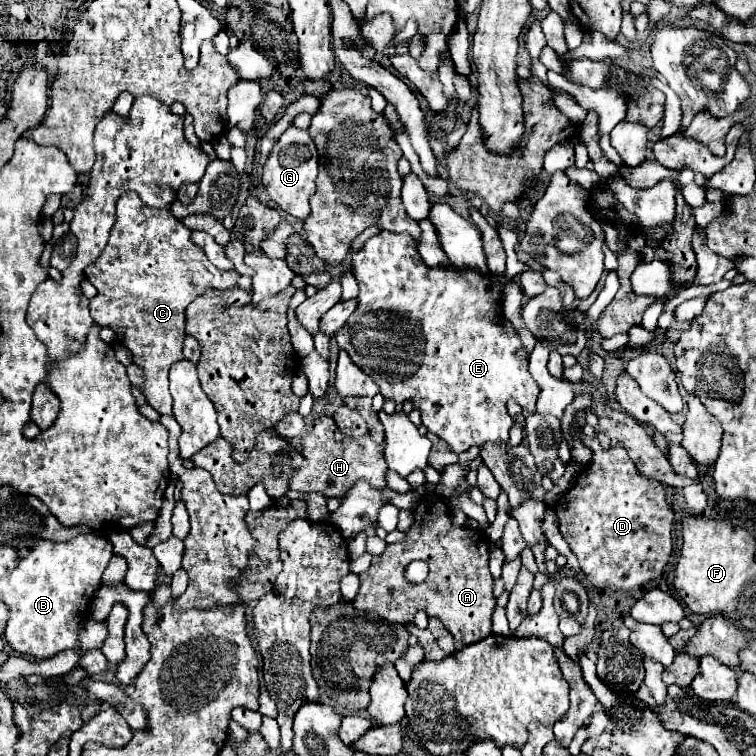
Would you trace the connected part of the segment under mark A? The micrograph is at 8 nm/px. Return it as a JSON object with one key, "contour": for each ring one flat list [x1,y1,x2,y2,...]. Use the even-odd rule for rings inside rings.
{"contour":[[436,493,432,495,422,495,416,509,414,509,414,523,410,525,410,529,406,531,404,541,400,543,392,543,386,545,384,553,378,557,372,557,370,569,366,573,360,575,360,589,358,595,354,597,352,605,360,611,376,611,380,613,386,621,392,623,412,623,416,611,426,611,432,617,438,617,444,627,452,633,454,637,454,647,456,651,482,641,484,637,488,637,492,633,492,611,496,607,496,599,492,595,492,575,488,569,488,553,490,553,490,541,486,539,484,533,480,533,478,529,470,529,468,525,464,527,454,527,448,515,448,505,442,497,438,497],[420,559,428,563,428,577,422,583,410,583,404,577,404,571,408,567,410,561]]}

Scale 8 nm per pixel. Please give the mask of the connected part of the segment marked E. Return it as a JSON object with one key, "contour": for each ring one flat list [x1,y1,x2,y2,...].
{"contour":[[382,231,380,235,376,237,370,237,362,249,358,253,354,253,352,261,350,261,350,269,352,269,352,275,356,277,358,281,358,307,356,311,348,317,346,325,334,335,336,337,336,343,340,349,344,349,346,353,350,353,352,361,366,373,374,379,374,383,380,387,380,393,384,395,384,399,392,399,396,405,402,405,404,401,408,399,414,399,414,405,416,409,422,411,422,425,432,431,434,435,438,435,440,439,444,440,454,453,462,453,470,447,480,447,482,443,488,443,488,441,508,441,508,431,512,427,512,417,508,415,506,411,506,401,510,397,514,397,520,407,528,409,528,411,534,411,534,405,536,405,536,397,540,393,540,387,536,385,536,381,532,379,530,371,528,371,528,351,524,349,520,337,518,337,518,331,516,329,506,329,504,327,504,321,502,321,502,313,498,313,498,309,502,309,502,283,496,279,496,275,492,273,480,273,476,269,464,269,464,267,428,267,422,257,418,255,416,251,416,241,412,239,412,235,408,233,392,233,392,231]]}

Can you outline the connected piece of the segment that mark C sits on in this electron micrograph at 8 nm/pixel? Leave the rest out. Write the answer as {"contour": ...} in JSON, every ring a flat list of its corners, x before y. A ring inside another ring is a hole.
{"contour":[[128,191,120,197,116,205,116,223,110,231,108,245,100,257,86,267,86,279,98,289,98,295,90,301,90,315,98,325,110,327,116,333,118,343,122,343,130,353,134,365,144,371,142,393,148,405,160,415,172,415,172,397,168,391,168,369,172,363,184,359,184,319,186,307,208,289,232,289,238,283,238,271,222,271,214,267,192,241,188,241,190,229,180,225,180,221,166,209,146,207,136,193]]}

